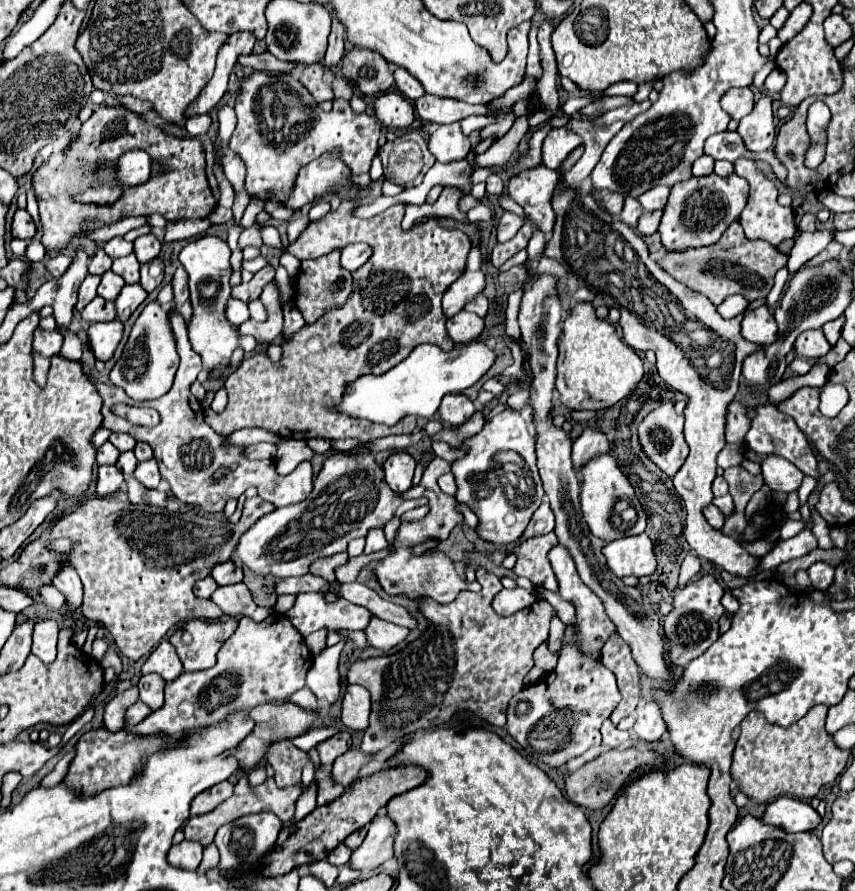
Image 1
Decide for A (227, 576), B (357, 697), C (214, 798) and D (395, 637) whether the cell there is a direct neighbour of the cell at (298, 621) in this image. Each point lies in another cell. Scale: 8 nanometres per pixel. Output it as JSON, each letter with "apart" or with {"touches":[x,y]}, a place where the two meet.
{"A":"apart","B":"apart","C":"apart","D":{"touches":[367,622]}}

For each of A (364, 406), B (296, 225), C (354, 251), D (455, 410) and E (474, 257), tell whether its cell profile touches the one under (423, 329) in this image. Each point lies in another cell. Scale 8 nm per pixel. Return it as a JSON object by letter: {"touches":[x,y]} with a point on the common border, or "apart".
{"A":{"touches":[383,374]},"B":{"touches":[300,233]},"C":{"touches":[367,245]},"D":"apart","E":{"touches":[467,255]}}

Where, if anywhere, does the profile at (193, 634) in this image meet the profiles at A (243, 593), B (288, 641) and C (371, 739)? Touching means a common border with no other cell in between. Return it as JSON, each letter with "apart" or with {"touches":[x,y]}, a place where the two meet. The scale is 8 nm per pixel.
{"A":{"touches":[232,616]},"B":{"touches":[216,653]},"C":"apart"}

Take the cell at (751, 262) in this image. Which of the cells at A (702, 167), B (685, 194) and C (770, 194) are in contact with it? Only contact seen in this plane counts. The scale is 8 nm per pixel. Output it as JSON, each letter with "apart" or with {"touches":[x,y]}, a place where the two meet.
{"A":"apart","B":{"touches":[703,246]},"C":{"touches":[755,239]}}

